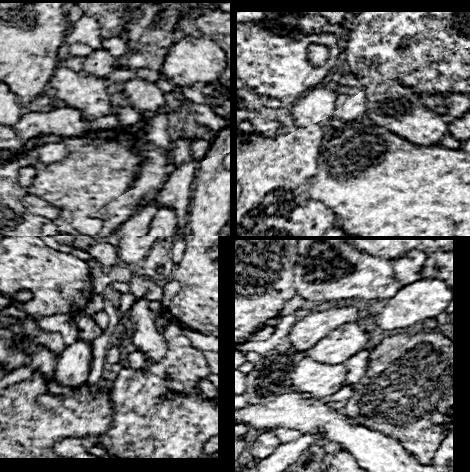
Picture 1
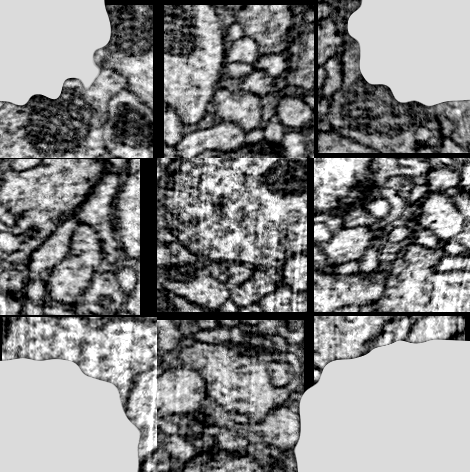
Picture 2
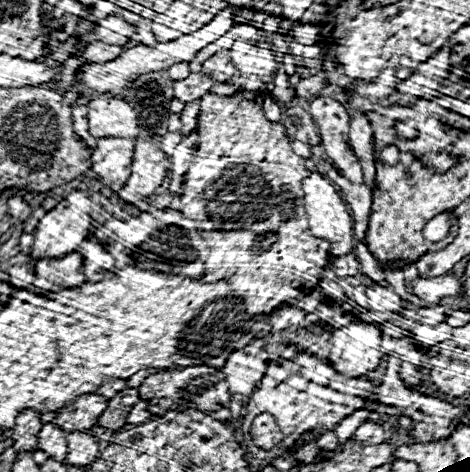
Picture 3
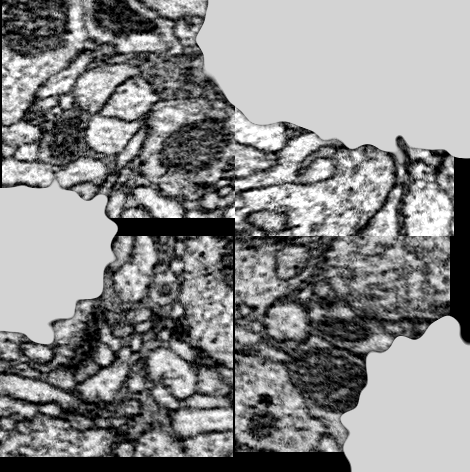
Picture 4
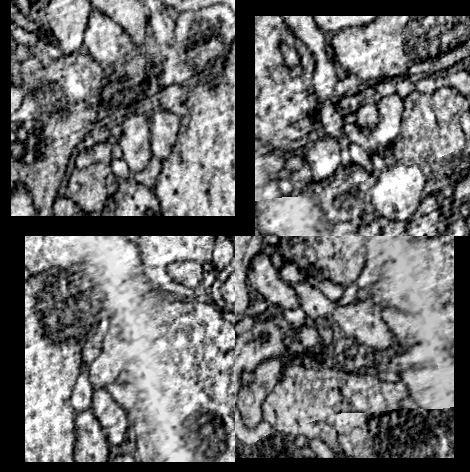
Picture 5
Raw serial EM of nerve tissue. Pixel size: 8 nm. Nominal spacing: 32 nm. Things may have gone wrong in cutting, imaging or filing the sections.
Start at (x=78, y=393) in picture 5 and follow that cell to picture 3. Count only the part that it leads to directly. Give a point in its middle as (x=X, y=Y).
(x=115, y=385)

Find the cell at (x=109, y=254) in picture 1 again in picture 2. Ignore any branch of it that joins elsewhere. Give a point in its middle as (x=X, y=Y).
(x=36, y=291)

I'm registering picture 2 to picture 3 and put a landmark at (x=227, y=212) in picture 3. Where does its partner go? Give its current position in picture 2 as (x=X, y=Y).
(x=74, y=119)

